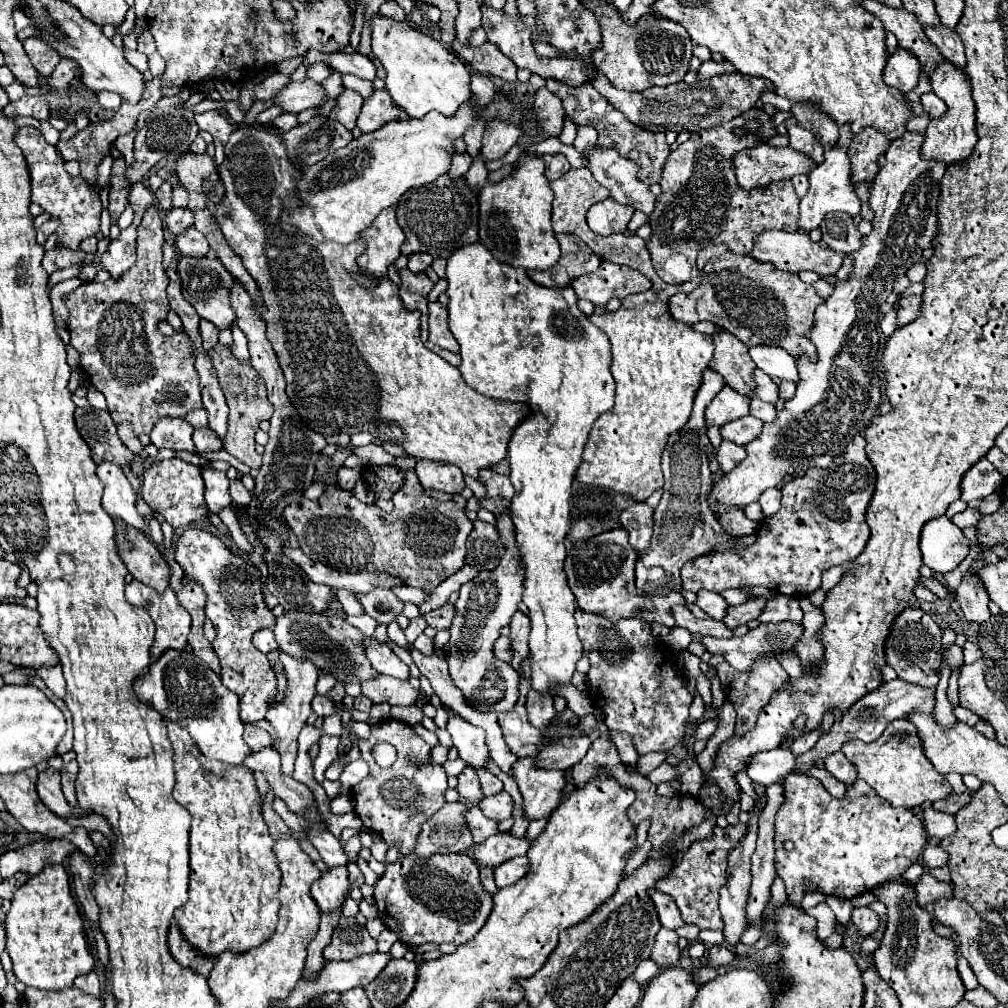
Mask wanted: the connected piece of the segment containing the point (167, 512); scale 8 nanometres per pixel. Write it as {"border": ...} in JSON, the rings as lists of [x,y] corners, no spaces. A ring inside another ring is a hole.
{"border":[[[181,458],[171,460],[155,460],[151,468],[143,470],[141,474],[141,496],[151,506],[153,512],[165,516],[165,520],[173,526],[187,526],[191,522],[199,522],[205,518],[205,500],[203,500],[203,482],[201,482],[201,468],[183,462]]]}

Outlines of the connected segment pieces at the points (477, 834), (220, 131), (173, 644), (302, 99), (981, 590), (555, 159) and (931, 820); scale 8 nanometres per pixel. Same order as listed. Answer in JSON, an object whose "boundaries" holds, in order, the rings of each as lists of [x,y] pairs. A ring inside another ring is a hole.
{"boundaries":[[[[477,806],[465,812],[465,822],[467,822],[467,828],[471,830],[475,842],[485,842],[489,836],[497,834],[497,822],[485,818],[485,814],[481,814],[481,810]]],[[[203,112],[203,114],[197,114],[197,126],[205,132],[209,132],[213,138],[221,140],[223,144],[227,142],[229,134],[235,130],[233,124],[229,124],[219,112]]],[[[133,580],[125,586],[125,596],[129,604],[147,608],[155,622],[155,644],[151,650],[153,660],[167,650],[185,650],[191,632],[191,616],[179,606],[173,590],[165,590],[165,594],[153,594],[153,590]]],[[[303,80],[303,82],[289,82],[285,88],[281,88],[275,94],[273,104],[279,106],[283,112],[299,114],[305,108],[313,108],[323,98],[325,98],[325,92],[317,82]]],[[[979,556],[971,568],[967,570],[967,574],[963,576],[959,588],[957,588],[957,602],[965,614],[965,618],[969,622],[987,622],[991,618],[989,614],[989,594],[981,582],[981,578],[977,576],[977,570],[981,570],[987,562]]],[[[537,154],[539,158],[543,158],[545,162],[545,176],[547,180],[555,180],[559,178],[563,172],[567,172],[571,166],[567,162],[567,158],[563,154]]],[[[933,808],[923,812],[923,822],[925,822],[925,830],[927,830],[929,836],[945,838],[955,830],[955,818],[951,814],[937,812]]]]}

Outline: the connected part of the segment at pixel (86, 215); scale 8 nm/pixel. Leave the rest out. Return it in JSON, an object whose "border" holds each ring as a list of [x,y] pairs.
{"border":[[[33,126],[21,128],[15,142],[23,150],[23,154],[27,158],[27,166],[31,170],[31,188],[33,188],[31,202],[39,204],[45,212],[51,214],[51,218],[61,220],[61,224],[57,228],[57,234],[59,234],[57,246],[65,246],[71,250],[79,248],[81,240],[95,236],[99,232],[99,216],[101,216],[99,196],[93,194],[81,178],[73,178],[65,172],[61,154],[57,152],[55,146],[45,142],[45,138],[41,136],[41,132],[37,128],[33,128]]]}

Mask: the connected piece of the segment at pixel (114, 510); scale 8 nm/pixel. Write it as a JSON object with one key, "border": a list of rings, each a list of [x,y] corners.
{"border":[[[105,462],[105,464],[97,466],[97,476],[105,484],[105,492],[103,492],[105,512],[113,520],[121,520],[123,524],[143,532],[145,518],[135,508],[137,494],[133,490],[131,482],[127,480],[127,476],[123,474],[123,470],[119,466]]]}

